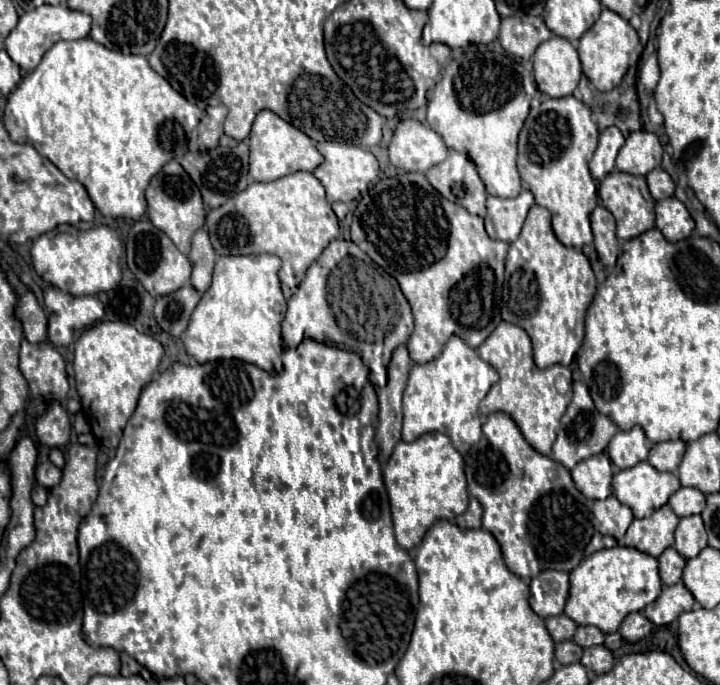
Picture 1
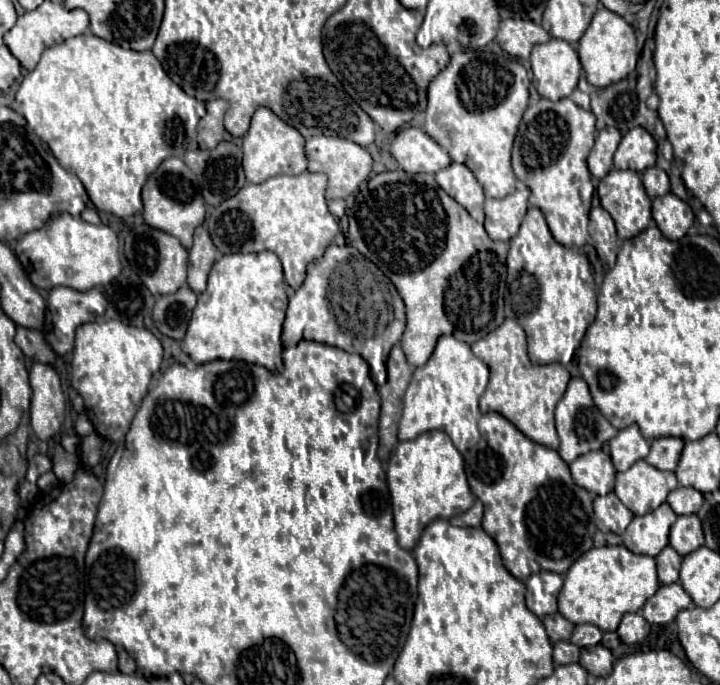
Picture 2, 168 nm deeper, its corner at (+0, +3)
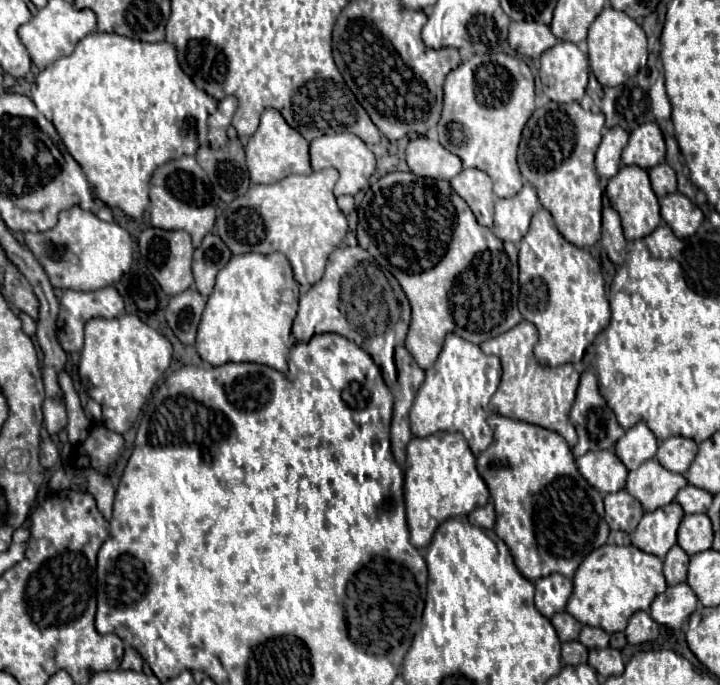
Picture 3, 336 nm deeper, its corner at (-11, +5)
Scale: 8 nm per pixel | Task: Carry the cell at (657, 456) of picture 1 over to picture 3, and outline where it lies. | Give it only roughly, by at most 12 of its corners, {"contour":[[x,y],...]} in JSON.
{"contour":[[691,438],[659,442],[663,468],[685,476],[697,454]]}

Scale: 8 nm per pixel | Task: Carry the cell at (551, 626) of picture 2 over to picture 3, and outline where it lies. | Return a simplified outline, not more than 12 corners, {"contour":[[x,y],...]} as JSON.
{"contour":[[569,612],[551,618],[561,642],[577,640],[581,624]]}

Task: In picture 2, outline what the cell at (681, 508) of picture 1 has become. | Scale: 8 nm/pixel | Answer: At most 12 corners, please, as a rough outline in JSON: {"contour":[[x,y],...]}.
{"contour":[[678,486],[668,494],[676,514],[694,514],[704,502],[702,492]]}

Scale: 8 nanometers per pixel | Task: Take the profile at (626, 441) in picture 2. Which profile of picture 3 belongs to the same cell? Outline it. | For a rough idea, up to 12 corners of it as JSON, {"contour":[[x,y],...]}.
{"contour":[[643,422],[615,444],[627,470],[657,452],[657,438]]}

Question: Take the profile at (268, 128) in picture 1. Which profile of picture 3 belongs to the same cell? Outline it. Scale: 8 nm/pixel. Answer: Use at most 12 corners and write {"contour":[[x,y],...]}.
{"contour":[[269,108],[245,146],[253,184],[311,174],[309,142]]}

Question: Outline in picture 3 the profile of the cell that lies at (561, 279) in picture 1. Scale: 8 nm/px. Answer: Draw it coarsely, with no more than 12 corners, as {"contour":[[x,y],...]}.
{"contour":[[539,210],[519,246],[519,312],[543,366],[607,328],[599,262]]}

